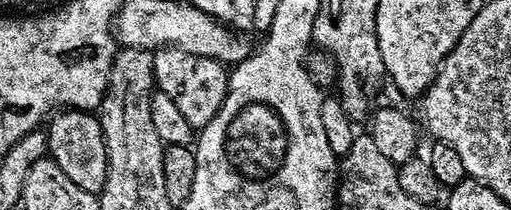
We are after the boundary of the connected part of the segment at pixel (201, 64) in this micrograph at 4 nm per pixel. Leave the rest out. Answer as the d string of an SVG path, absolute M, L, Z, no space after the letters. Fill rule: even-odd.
M164 46L153 51L155 66L155 82L157 93L168 96L184 120L196 128L206 126L220 112L220 104L224 104L224 96L230 91L230 76L227 67L208 56L196 56L192 52L184 52L175 46Z

